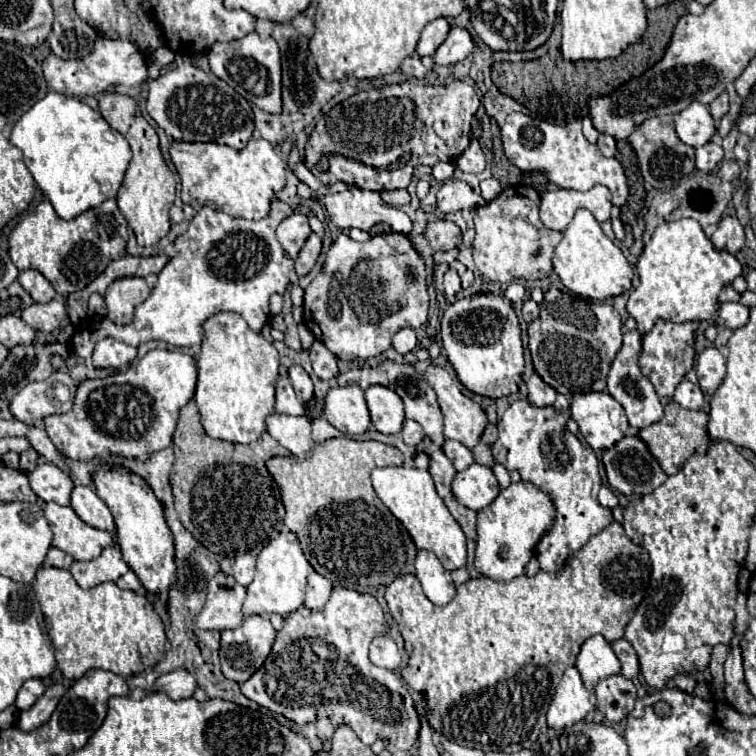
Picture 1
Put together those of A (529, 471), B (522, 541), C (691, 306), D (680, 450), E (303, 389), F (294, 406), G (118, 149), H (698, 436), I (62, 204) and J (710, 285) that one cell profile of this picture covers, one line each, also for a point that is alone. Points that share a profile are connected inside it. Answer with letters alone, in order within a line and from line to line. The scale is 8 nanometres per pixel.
A
B
C J
D H
E
F
G I

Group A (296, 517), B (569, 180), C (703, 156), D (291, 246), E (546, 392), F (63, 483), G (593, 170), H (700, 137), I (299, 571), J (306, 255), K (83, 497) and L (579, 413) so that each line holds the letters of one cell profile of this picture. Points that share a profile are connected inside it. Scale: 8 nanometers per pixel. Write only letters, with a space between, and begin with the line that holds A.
A
B G
C
D
E
F
H
I
J
K
L

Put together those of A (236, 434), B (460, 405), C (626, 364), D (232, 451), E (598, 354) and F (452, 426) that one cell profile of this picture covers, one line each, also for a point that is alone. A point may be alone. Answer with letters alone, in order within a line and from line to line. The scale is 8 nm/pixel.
A
B F
C
D
E

